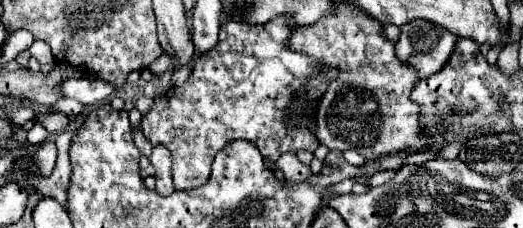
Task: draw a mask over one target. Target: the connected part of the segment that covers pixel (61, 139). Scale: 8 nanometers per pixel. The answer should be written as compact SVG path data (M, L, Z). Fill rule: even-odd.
M63 131L57 135L55 141L58 150L57 165L51 177L41 177L41 175L31 177L31 183L39 189L39 193L45 193L45 197L53 197L65 209L69 205L67 189L69 189L69 177L71 177L71 161L69 161L71 137L73 137L71 131Z

